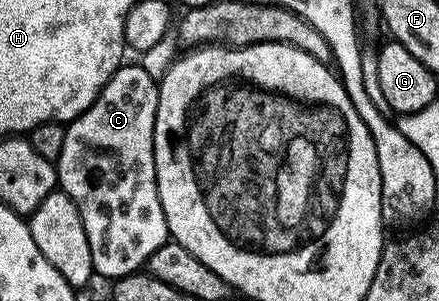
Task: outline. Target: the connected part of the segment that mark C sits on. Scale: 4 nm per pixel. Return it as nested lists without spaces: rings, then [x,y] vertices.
[[[121,65],[110,81],[106,81],[96,100],[65,126],[62,153],[54,161],[55,182],[60,182],[57,183],[59,190],[71,197],[82,217],[86,241],[90,241],[93,272],[107,281],[139,272],[154,249],[170,239],[166,217],[162,213],[162,201],[158,197],[154,165],[154,121],[160,89],[158,82],[141,65],[128,66]]]

